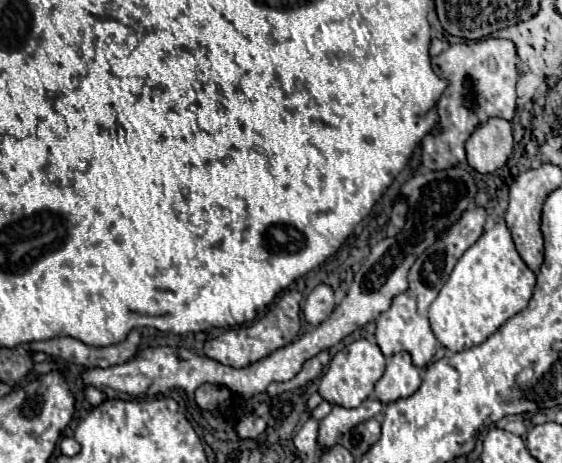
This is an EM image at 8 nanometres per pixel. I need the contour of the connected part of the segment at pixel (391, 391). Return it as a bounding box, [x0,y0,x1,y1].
[375,352,421,402]

